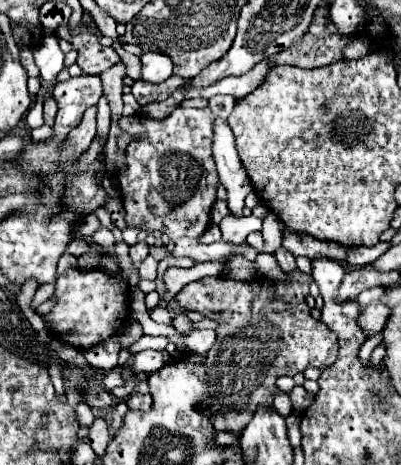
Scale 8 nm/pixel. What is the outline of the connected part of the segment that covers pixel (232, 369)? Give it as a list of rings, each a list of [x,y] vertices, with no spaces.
[[[300,271],[288,275],[290,285],[278,283],[272,279],[256,277],[250,283],[232,281],[228,277],[204,277],[202,281],[186,285],[178,295],[178,303],[184,309],[198,311],[202,315],[208,315],[212,311],[220,311],[222,317],[218,319],[222,325],[216,329],[218,341],[206,355],[196,355],[196,361],[206,363],[208,367],[208,407],[218,415],[212,423],[216,431],[242,431],[244,425],[250,421],[254,409],[258,405],[272,405],[272,395],[276,391],[276,379],[280,375],[296,375],[302,373],[306,367],[318,367],[326,369],[330,367],[338,357],[338,341],[334,333],[318,319],[310,315],[310,307],[306,303],[308,291],[308,277]]]

